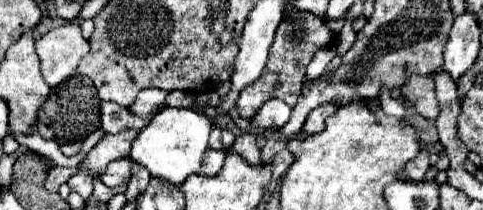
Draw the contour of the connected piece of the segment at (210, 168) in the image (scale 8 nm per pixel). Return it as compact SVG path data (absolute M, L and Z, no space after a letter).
M207 148L207 154L203 154L203 164L201 164L199 174L207 174L207 176L219 174L219 170L223 166L223 160L225 160L225 152L223 150Z

